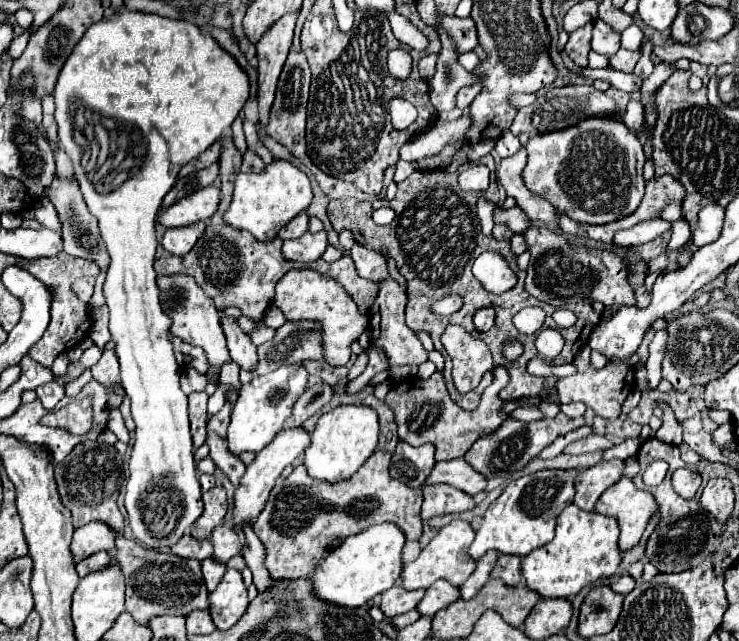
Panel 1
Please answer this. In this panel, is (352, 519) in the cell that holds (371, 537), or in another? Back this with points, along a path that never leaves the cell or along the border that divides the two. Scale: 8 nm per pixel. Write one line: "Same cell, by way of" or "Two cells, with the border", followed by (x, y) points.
Two cells, with the border (319, 563), (324, 561), (324, 558), (346, 538), (359, 534), (370, 526), (382, 524), (382, 522), (394, 522), (394, 524), (397, 524), (407, 539)

